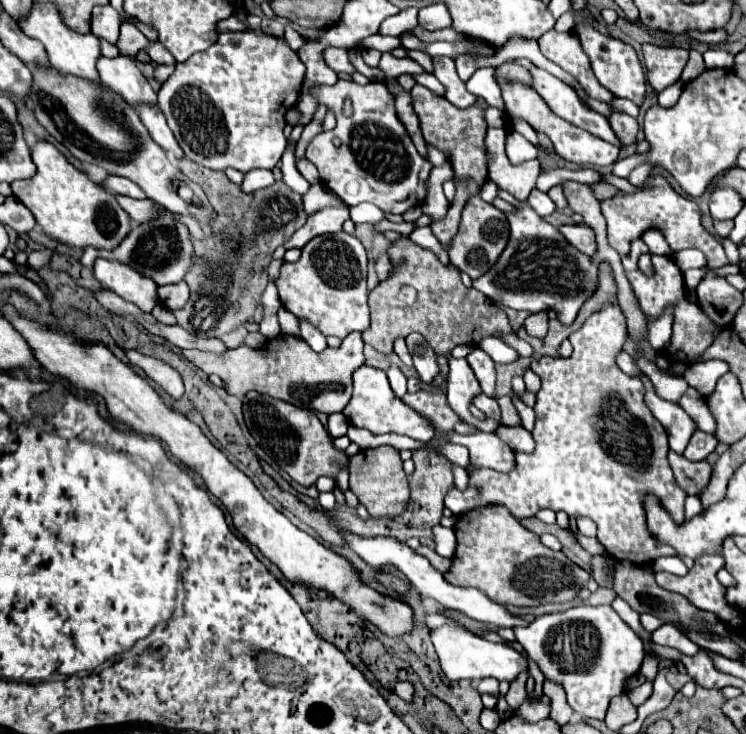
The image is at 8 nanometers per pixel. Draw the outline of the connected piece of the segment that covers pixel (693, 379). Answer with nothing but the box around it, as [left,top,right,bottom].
[686,361,728,399]

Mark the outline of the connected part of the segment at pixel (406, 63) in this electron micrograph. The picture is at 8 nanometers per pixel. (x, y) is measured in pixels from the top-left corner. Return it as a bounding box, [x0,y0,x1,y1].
[380,53,424,77]

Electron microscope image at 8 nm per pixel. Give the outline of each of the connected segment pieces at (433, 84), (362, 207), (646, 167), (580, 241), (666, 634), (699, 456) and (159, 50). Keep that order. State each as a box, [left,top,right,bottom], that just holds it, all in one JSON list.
[[414,73,444,95],[350,203,384,225],[628,163,652,187],[560,225,596,255],[652,623,700,655],[684,431,718,461],[146,41,174,65]]

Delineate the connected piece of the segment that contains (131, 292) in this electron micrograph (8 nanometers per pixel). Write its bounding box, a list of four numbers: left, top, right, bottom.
[94,259,156,313]

